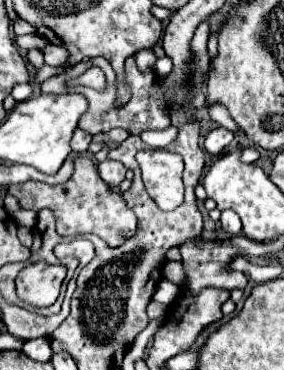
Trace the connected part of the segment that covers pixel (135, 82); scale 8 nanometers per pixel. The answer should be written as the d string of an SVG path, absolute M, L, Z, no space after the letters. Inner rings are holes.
M133 55L125 61L125 77L127 77L127 83L129 83L129 87L133 91L133 97L123 107L115 107L115 81L117 81L117 77L115 77L115 71L111 67L101 67L105 71L105 77L107 77L107 85L105 85L103 91L95 91L95 89L89 89L89 87L63 87L63 83L67 83L69 79L75 79L75 77L83 75L87 69L89 67L73 67L67 73L59 73L55 77L49 77L45 83L41 83L41 91L43 93L61 95L63 91L71 91L71 93L85 95L85 99L89 101L89 111L79 121L79 127L83 131L95 135L95 133L105 133L105 131L109 131L113 127L121 127L121 129L127 129L133 135L139 135L145 129L165 129L165 127L171 125L171 119L167 115L167 109L165 109L165 97L163 97L161 87L157 83L155 71L147 71L147 73L139 71Z

